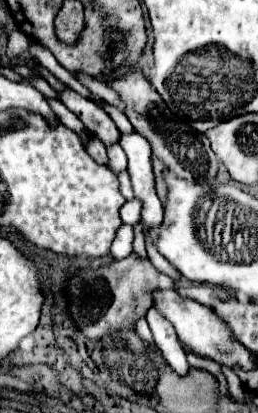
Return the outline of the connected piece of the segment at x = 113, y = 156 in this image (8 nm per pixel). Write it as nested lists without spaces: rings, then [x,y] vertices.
[[[111,144],[107,148],[107,154],[109,154],[109,160],[111,160],[111,170],[115,174],[127,168],[127,156],[125,156],[125,152],[123,152],[123,148],[119,144]]]

